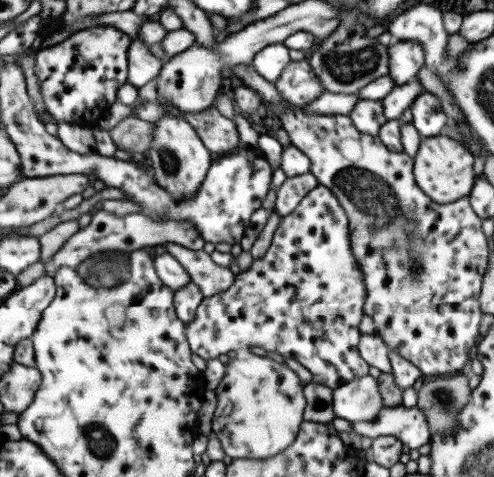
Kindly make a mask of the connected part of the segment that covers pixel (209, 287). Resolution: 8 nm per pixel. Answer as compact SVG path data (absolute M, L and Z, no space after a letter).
M176 242L162 246L188 269L193 281L201 286L206 297L216 296L235 285L238 275L230 268L220 266L208 252L196 251Z

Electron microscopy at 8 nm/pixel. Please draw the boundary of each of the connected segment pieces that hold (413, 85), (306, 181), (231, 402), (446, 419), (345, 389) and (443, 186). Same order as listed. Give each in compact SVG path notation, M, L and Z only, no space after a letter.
M417 78L401 85L394 85L392 91L381 100L386 118L389 121L400 119L402 112L408 110L423 92L424 88Z
M308 171L302 176L288 177L287 181L278 191L276 211L282 217L294 214L304 201L306 194L318 186L317 179Z
M253 355L250 359L233 358L217 388L219 407L214 434L232 459L267 459L289 450L297 442L304 424L304 383L287 363Z
M453 374L450 378L434 378L417 392L417 407L425 414L431 434L449 432L459 424L459 410L468 404L471 392L469 377Z
M369 374L334 389L332 404L335 416L351 423L371 421L384 407L378 381Z
M436 135L422 138L413 157L413 176L417 186L433 202L448 205L470 195L474 187L474 155L459 141Z

